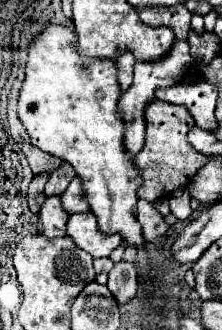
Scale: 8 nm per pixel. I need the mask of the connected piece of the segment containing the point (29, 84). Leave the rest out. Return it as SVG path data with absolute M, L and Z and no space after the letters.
M46 23L44 31L28 45L26 77L18 95L18 119L32 143L64 161L80 175L86 199L104 233L120 233L128 245L138 247L136 267L146 275L148 255L144 253L142 229L136 221L136 189L140 175L134 159L124 151L124 127L118 121L116 105L120 85L114 61L84 61L76 49L76 35L68 25Z

